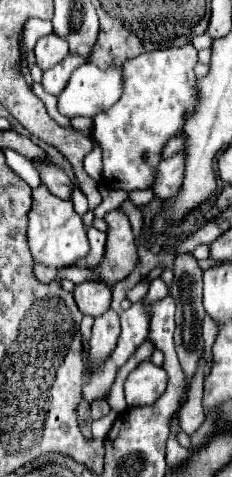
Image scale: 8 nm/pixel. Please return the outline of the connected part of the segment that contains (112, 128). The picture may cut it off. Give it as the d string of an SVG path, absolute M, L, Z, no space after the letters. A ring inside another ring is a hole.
M186 43L184 47L168 47L168 49L142 53L124 63L124 95L108 111L102 111L92 119L94 121L92 137L102 149L102 177L110 189L122 189L122 191L148 189L148 183L152 183L152 171L160 161L160 151L164 143L170 137L178 135L180 127L184 125L184 115L192 111L196 105L196 91L194 91L196 61L198 61L196 49L192 47L192 43Z

